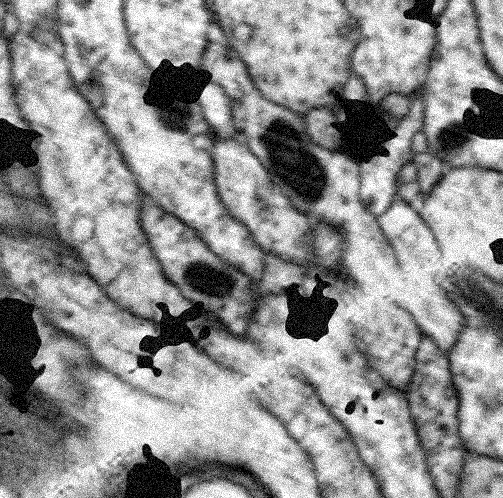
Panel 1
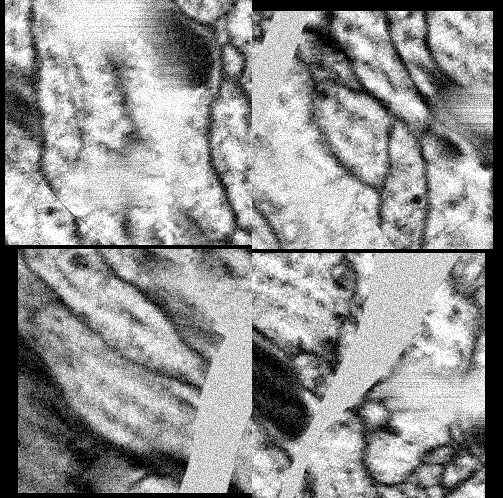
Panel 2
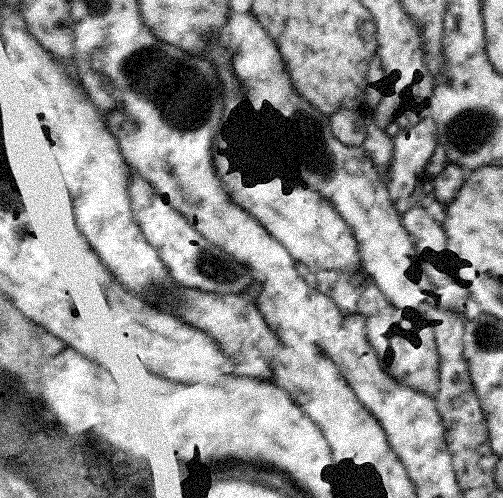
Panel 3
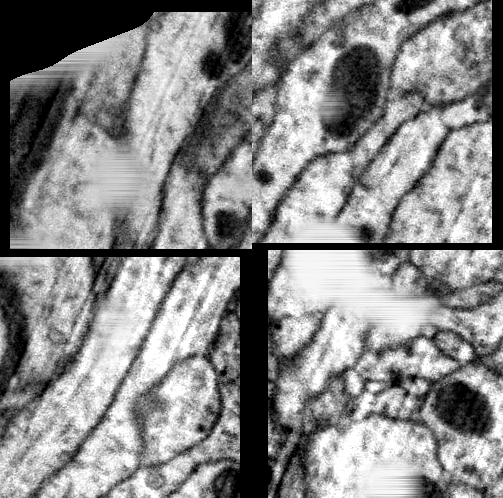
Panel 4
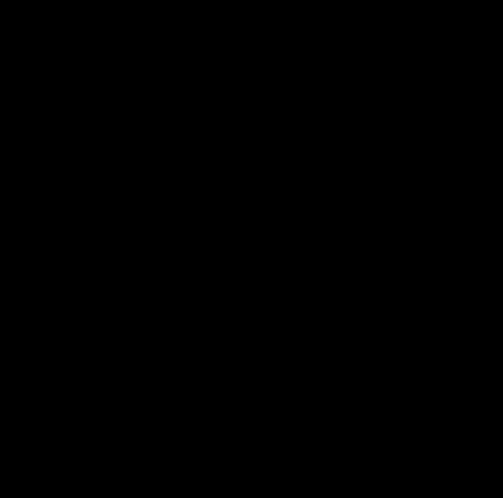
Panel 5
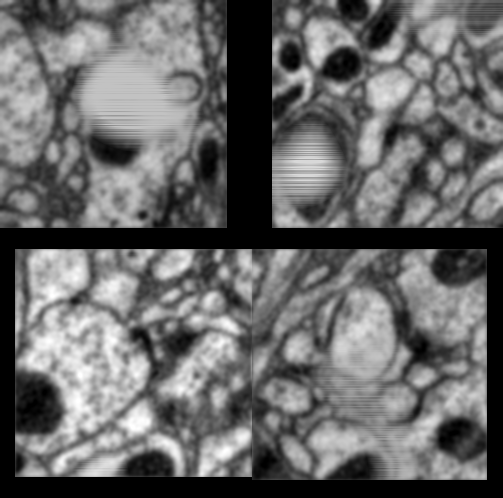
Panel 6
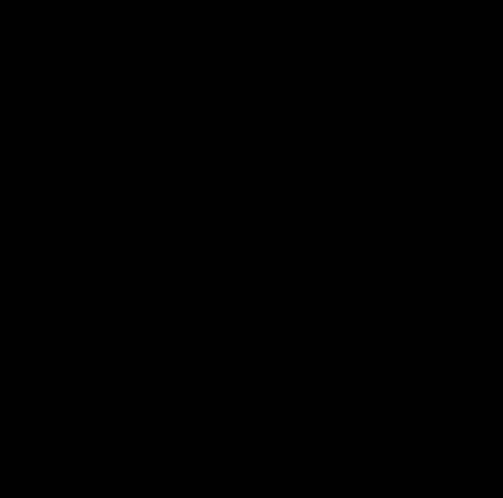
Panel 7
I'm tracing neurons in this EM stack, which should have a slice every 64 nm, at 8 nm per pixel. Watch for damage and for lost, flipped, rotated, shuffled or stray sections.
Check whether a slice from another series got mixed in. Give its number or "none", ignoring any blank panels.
6

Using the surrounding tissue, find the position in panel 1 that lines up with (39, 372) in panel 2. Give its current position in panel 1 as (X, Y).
(59, 419)

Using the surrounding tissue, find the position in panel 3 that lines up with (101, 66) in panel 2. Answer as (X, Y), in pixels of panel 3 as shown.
(95, 116)

